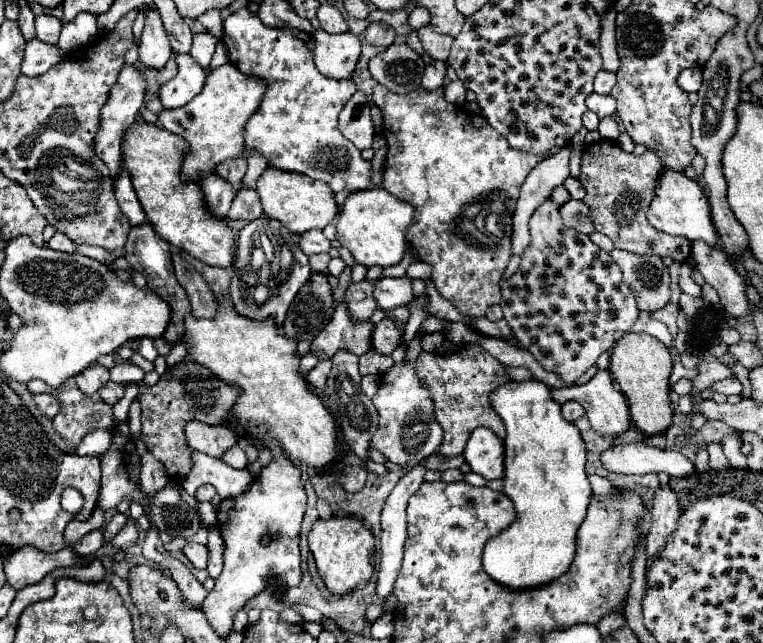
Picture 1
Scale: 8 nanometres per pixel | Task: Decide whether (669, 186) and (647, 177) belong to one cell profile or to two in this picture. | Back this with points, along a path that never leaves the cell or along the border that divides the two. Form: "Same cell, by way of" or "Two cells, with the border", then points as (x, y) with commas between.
Two cells, with the border (665, 168), (661, 174), (661, 180), (659, 180), (654, 200), (651, 202), (650, 210), (647, 212), (648, 220)

